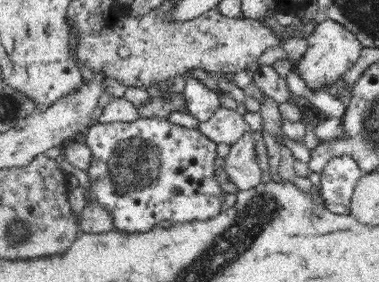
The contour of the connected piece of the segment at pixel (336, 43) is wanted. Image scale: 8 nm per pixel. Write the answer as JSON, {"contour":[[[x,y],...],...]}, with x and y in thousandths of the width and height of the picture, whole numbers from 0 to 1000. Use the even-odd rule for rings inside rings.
{"contour":[[[876,71],[836,85],[836,99],[813,131],[805,188],[768,230],[768,248],[794,273],[821,323],[863,323],[884,291],[926,245],[947,209],[958,160],[942,128]]]}

